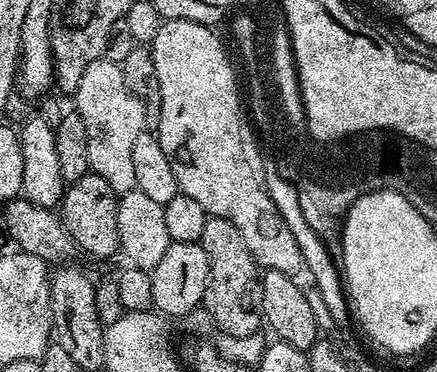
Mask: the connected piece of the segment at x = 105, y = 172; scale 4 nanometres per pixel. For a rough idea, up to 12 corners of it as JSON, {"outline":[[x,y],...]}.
{"outline":[[90,62],[74,93],[88,167],[136,191],[134,142],[145,101],[121,65]]}

